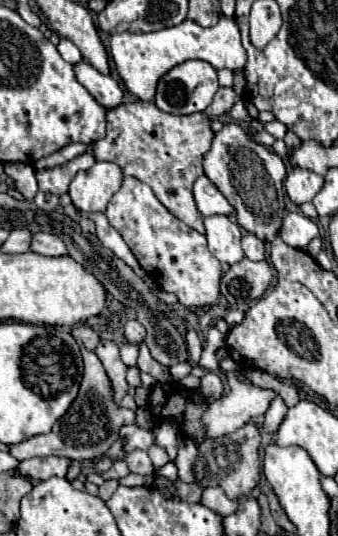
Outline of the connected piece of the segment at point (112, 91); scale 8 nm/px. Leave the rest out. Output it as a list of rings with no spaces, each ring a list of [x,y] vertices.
[[[85,59],[79,61],[77,65],[73,65],[75,69],[75,75],[77,75],[77,81],[105,107],[105,109],[111,109],[111,107],[117,107],[123,99],[123,91],[121,87],[117,85],[117,81],[111,77],[111,75],[103,75],[99,73],[93,65],[89,65]]]

